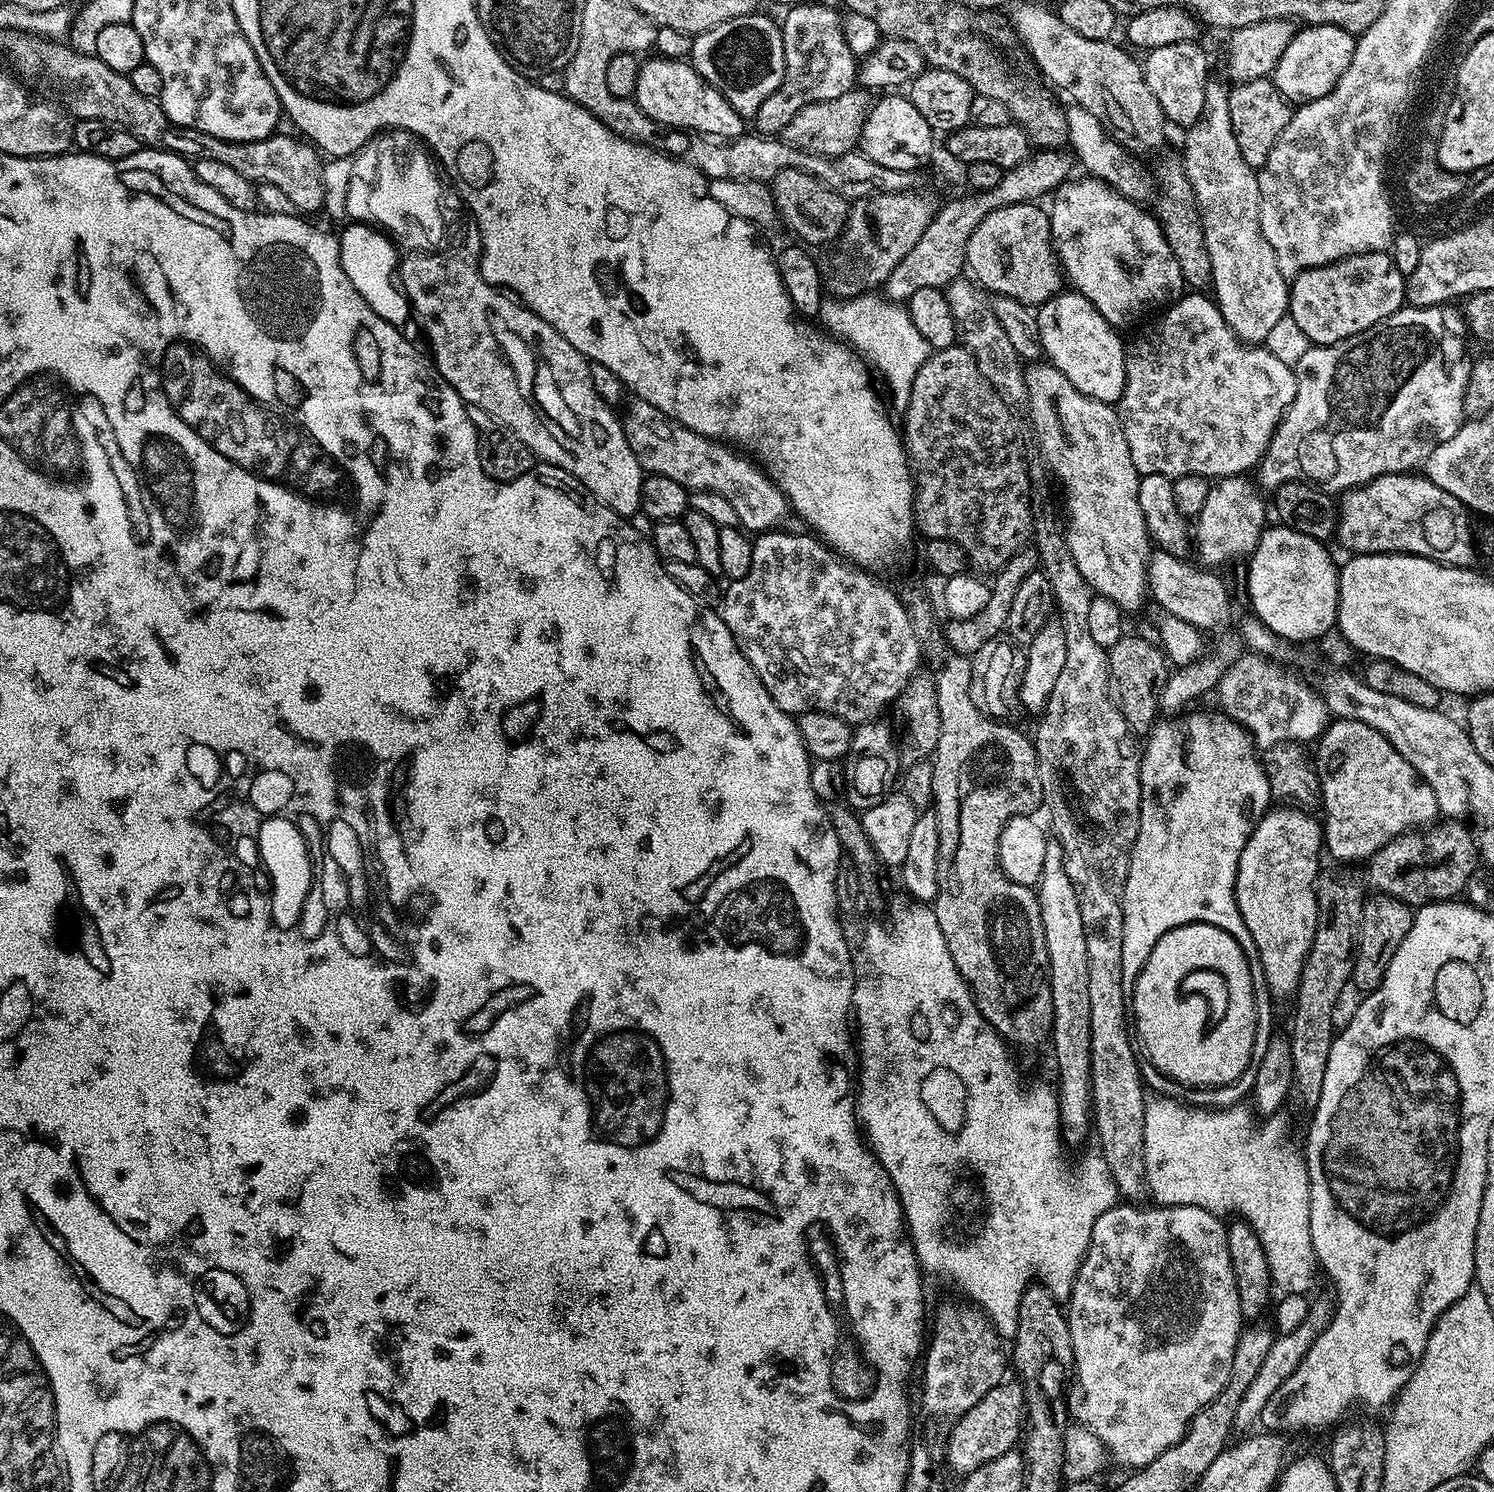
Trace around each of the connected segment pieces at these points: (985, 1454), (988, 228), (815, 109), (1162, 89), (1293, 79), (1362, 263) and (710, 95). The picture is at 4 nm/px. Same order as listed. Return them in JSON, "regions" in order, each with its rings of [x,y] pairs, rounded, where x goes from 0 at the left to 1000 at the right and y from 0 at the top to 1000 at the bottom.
{"regions":[[[[671,926],[663,932],[663,934],[660,934],[660,937],[657,937],[657,940],[650,944],[637,957],[633,977],[635,985],[637,983],[642,988],[647,988],[681,970],[685,954],[685,948],[683,946],[685,943],[685,934],[681,932],[679,927],[675,927]]],[[[693,135],[674,137],[672,139],[666,139],[665,142],[660,143],[660,146],[657,146],[657,149],[655,149],[652,157],[649,157],[648,160],[645,174],[647,182],[651,182],[650,184],[657,194],[667,199],[675,198],[689,205],[697,204],[710,195],[711,180],[707,174],[707,168],[704,166],[704,149],[702,143],[699,140],[698,142],[696,138]]],[[[574,58],[561,66],[556,66],[553,68],[545,68],[542,71],[537,71],[529,82],[526,82],[523,92],[529,98],[535,99],[536,102],[541,102],[546,105],[558,105],[571,101],[576,96],[577,84],[581,78],[582,72],[582,62]]],[[[792,27],[770,33],[766,39],[764,45],[768,56],[778,71],[780,80],[795,86],[803,80],[807,70],[807,58],[809,54],[809,39],[801,27]]],[[[873,17],[867,22],[865,27],[858,34],[858,39],[855,39],[854,46],[851,50],[851,54],[855,58],[855,60],[863,68],[882,67],[890,60],[901,50],[904,42],[906,39],[908,25],[904,21],[898,20],[896,17]]],[[[907,169],[900,174],[869,182],[863,190],[862,209],[879,231],[895,231],[940,206],[940,187],[929,169]]],[[[444,39],[432,40],[428,44],[427,58],[424,65],[426,71],[438,80],[440,84],[447,86],[459,86],[471,92],[481,92],[489,95],[499,88],[499,78],[495,78],[489,71],[489,68],[480,59],[475,58],[458,40],[445,40]]]]}

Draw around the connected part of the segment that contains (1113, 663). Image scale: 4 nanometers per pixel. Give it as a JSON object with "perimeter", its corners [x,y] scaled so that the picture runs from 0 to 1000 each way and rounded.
{"perimeter":[[[753,425],[748,430],[746,430],[744,434],[741,435],[742,465],[747,471],[751,481],[754,481],[754,484],[760,492],[770,491],[774,485],[776,477],[776,460],[781,457],[783,452],[782,440],[772,432],[763,426]]]}

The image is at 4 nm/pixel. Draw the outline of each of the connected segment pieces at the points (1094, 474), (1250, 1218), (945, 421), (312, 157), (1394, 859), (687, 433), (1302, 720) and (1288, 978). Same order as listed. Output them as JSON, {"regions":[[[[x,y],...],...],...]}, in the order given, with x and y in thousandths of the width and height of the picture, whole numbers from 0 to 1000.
{"regions":[[[[691,243],[686,249],[685,253],[687,253],[687,259],[688,259],[687,272],[691,275],[691,283],[693,286],[696,294],[696,300],[699,302],[699,307],[704,310],[704,314],[707,316],[707,320],[712,324],[712,330],[715,332],[715,349],[718,352],[714,354],[714,361],[715,363],[715,367],[718,369],[718,373],[722,377],[722,382],[733,399],[743,401],[743,403],[746,403],[753,411],[757,412],[757,410],[760,410],[765,406],[766,399],[767,402],[770,397],[770,392],[768,391],[768,377],[770,375],[768,362],[770,363],[770,357],[768,351],[766,349],[764,339],[762,336],[764,318],[760,316],[759,310],[756,307],[756,299],[754,299],[754,291],[750,285],[750,277],[745,271],[738,271],[737,268],[733,268],[722,263],[716,256],[716,253],[714,253],[714,251],[711,251],[707,247],[704,246],[703,243]]],[[[769,737],[767,740],[767,777],[768,779],[767,794],[770,797],[771,802],[774,808],[784,808],[802,808],[807,810],[808,812],[813,812],[815,814],[820,814],[819,812],[827,812],[828,816],[835,818],[835,821],[843,828],[843,832],[846,836],[846,840],[849,844],[850,849],[850,854],[851,855],[852,861],[857,867],[863,866],[878,867],[878,857],[880,857],[881,853],[882,855],[882,848],[881,847],[881,841],[880,840],[880,832],[877,830],[877,792],[876,792],[876,781],[873,775],[870,775],[867,772],[864,772],[859,767],[859,759],[857,756],[840,756],[838,754],[839,746],[833,741],[823,741],[821,743],[815,743],[809,744],[806,741],[799,741],[797,739],[789,740],[787,737],[771,737]]],[[[638,232],[624,235],[620,240],[620,243],[617,243],[617,245],[614,248],[614,251],[610,257],[610,265],[608,267],[608,272],[605,282],[605,288],[604,286],[604,294],[605,296],[605,302],[608,304],[608,310],[610,314],[612,320],[612,351],[618,359],[618,361],[624,362],[625,361],[631,361],[635,362],[644,367],[646,372],[648,373],[649,379],[654,384],[662,383],[666,385],[670,381],[673,379],[673,377],[676,377],[676,374],[679,374],[683,367],[689,364],[689,360],[691,359],[691,347],[692,341],[691,340],[691,323],[691,320],[688,319],[688,311],[685,309],[685,303],[683,301],[683,290],[680,288],[680,279],[678,274],[673,269],[673,268],[667,264],[665,259],[663,259],[663,256],[660,256],[660,253],[657,251],[657,248],[655,248],[653,241],[651,237],[645,232]]],[[[128,87],[122,89],[123,94],[127,99],[131,101],[131,103],[137,105],[138,106],[143,106],[146,109],[151,109],[151,111],[155,111],[156,114],[159,114],[159,117],[162,117],[162,119],[168,121],[169,123],[180,123],[185,125],[189,127],[189,130],[196,136],[197,141],[201,143],[206,143],[203,142],[214,142],[217,139],[217,111],[218,108],[216,107],[215,103],[212,101],[208,96],[204,95],[203,93],[195,91],[187,91],[188,90],[183,90],[179,91],[177,94],[171,94],[170,95],[154,95],[153,94],[147,94],[143,91],[135,91],[133,88]]],[[[964,552],[954,557],[956,558],[953,560],[953,566],[950,566],[950,557],[943,556],[918,573],[915,582],[916,581],[916,592],[919,599],[936,602],[943,607],[952,607],[959,605],[971,604],[977,601],[975,600],[980,595],[980,597],[983,595],[989,584],[988,579],[989,580],[988,564],[979,552]]],[[[424,267],[422,270],[420,271],[420,277],[416,279],[416,284],[419,296],[422,302],[424,302],[424,307],[427,307],[432,317],[451,320],[451,323],[464,330],[480,330],[491,339],[495,348],[495,353],[503,358],[519,355],[521,352],[519,351],[525,345],[528,345],[527,332],[508,310],[503,311],[499,306],[492,303],[492,300],[467,291],[459,284],[450,282],[443,277],[443,275],[435,272],[435,269]]],[[[832,439],[823,444],[814,458],[813,466],[817,468],[816,477],[827,485],[831,486],[843,503],[863,497],[883,497],[890,485],[890,478],[886,468],[875,458],[868,455],[861,447],[846,440]]],[[[854,540],[847,544],[846,548],[841,552],[841,555],[837,559],[834,567],[831,570],[831,575],[829,575],[829,583],[827,584],[827,607],[829,613],[831,613],[831,618],[834,618],[834,623],[837,623],[837,629],[839,629],[839,634],[842,637],[842,642],[845,645],[845,653],[849,665],[855,671],[867,668],[867,662],[870,660],[871,655],[871,647],[876,644],[877,634],[880,631],[880,626],[882,621],[883,605],[881,603],[881,593],[884,584],[884,571],[885,574],[885,566],[886,566],[886,556],[884,550],[881,550],[875,544],[864,540]]]]}

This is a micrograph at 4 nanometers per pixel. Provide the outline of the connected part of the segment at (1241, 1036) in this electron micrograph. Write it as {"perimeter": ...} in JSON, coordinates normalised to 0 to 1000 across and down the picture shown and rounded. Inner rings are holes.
{"perimeter":[[[804,617],[801,619],[792,619],[790,622],[780,623],[778,629],[770,637],[770,642],[764,647],[760,660],[756,662],[756,681],[759,684],[759,692],[766,699],[766,705],[771,710],[771,713],[776,718],[780,718],[784,724],[790,727],[799,727],[801,731],[811,731],[821,727],[825,727],[834,717],[838,710],[838,704],[841,698],[841,659],[839,658],[839,649],[837,647],[836,637],[831,632],[829,627],[825,627],[819,619]],[[817,654],[819,662],[822,664],[822,671],[819,673],[819,679],[815,686],[809,689],[809,683],[811,681],[811,673],[803,665],[795,668],[793,662],[801,655]]]}

